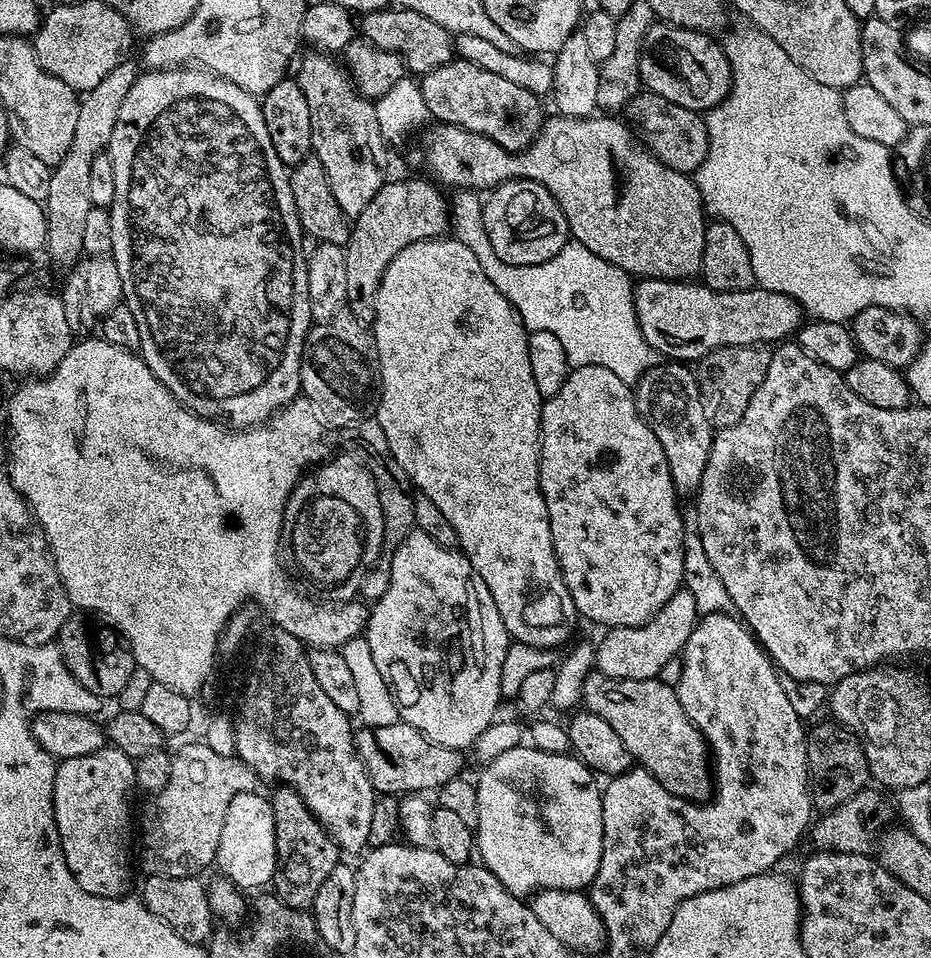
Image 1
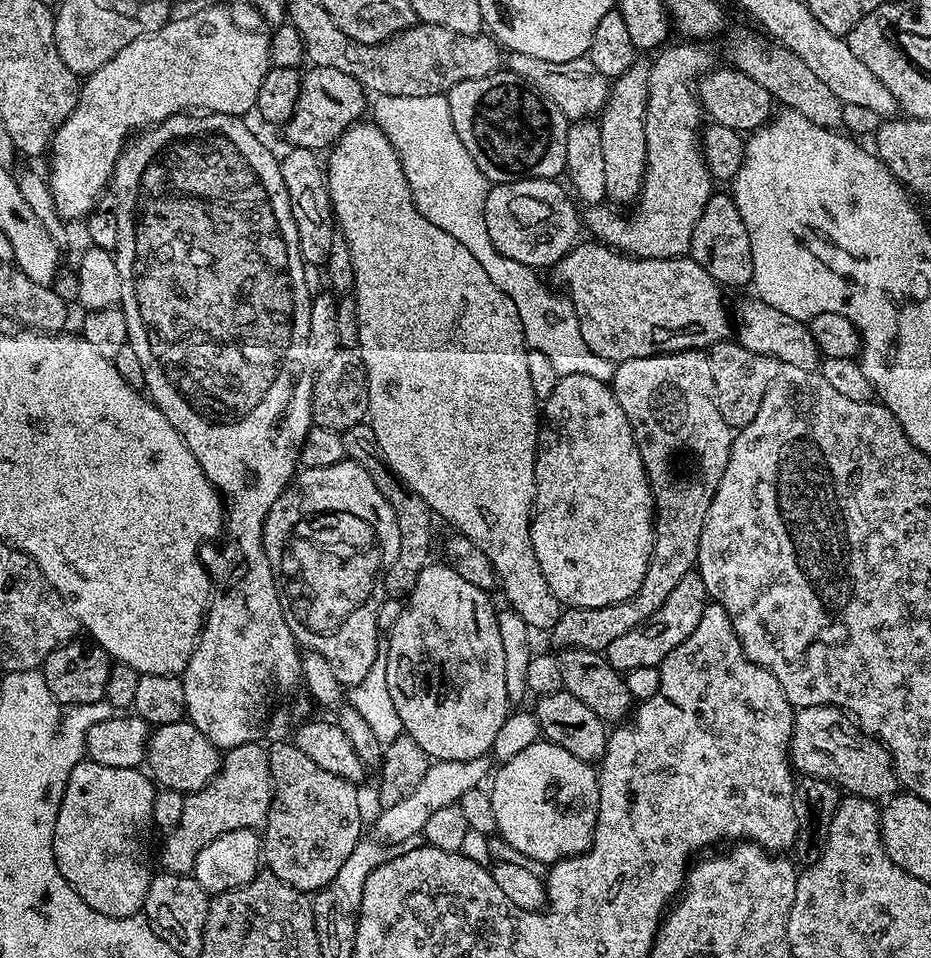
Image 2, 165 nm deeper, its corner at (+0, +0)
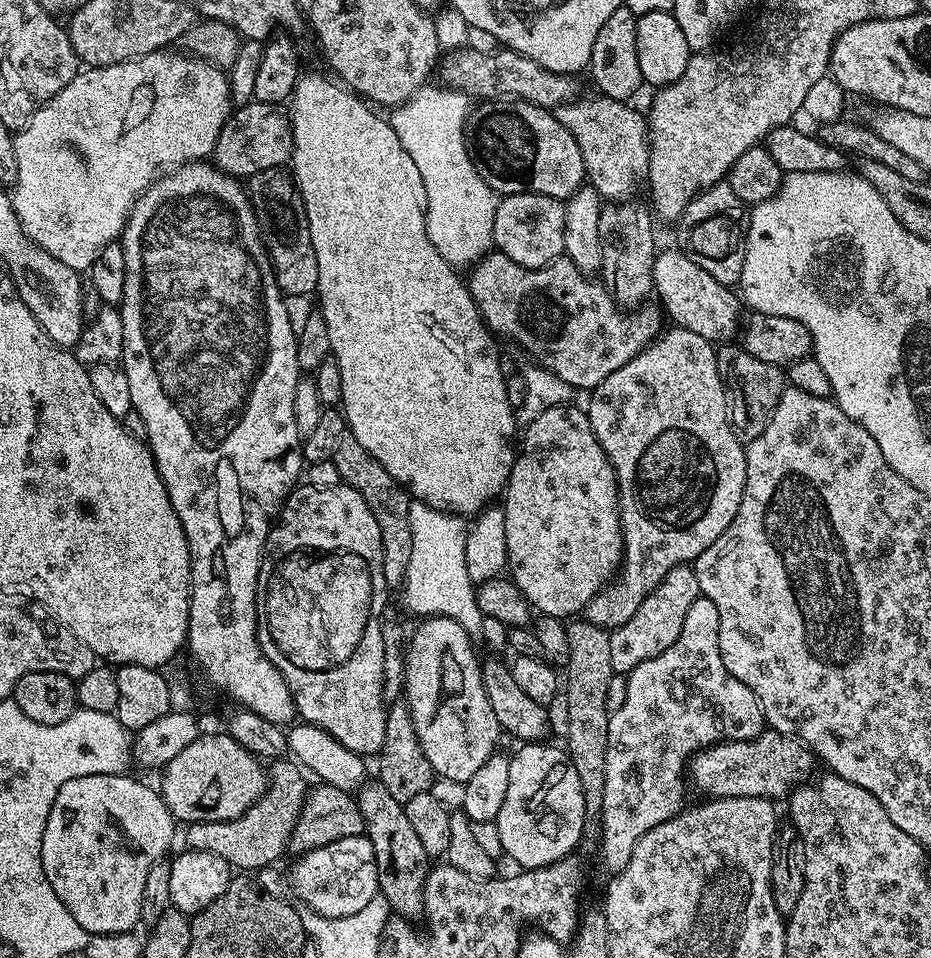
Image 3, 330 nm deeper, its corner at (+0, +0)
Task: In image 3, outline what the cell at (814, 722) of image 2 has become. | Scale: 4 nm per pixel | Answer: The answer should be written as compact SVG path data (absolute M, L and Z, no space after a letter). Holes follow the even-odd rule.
M765 730L753 740L726 740L719 744L711 744L709 748L703 748L692 757L687 769L686 776L700 792L705 792L705 797L719 798L721 796L737 796L738 798L766 798L773 802L787 797L792 789L805 783L813 775L812 771L818 765L817 757L811 747L800 743L799 740L784 736L781 732Z

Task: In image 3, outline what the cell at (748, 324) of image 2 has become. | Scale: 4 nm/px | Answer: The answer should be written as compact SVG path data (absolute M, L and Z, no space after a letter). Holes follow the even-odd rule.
M661 251L657 255L652 267L652 286L655 295L660 295L659 303L667 319L669 316L675 327L694 330L694 334L702 334L702 338L713 342L727 341L735 337L732 336L735 332L737 335L742 324L741 297L729 285L718 282L718 278L706 274L702 266L690 262L690 258L686 258L684 252Z

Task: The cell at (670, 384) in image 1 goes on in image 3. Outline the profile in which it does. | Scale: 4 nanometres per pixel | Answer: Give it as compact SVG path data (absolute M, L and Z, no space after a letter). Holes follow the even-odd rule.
M675 326L661 331L660 335L642 349L626 366L618 366L614 374L610 374L597 388L591 389L592 396L586 403L588 421L592 427L592 432L598 438L606 458L611 462L612 469L616 472L616 482L620 493L620 528L624 532L624 559L614 577L614 579L605 584L594 598L585 606L582 616L599 628L614 629L622 626L622 622L630 622L634 618L638 606L646 602L646 598L670 574L672 568L677 568L680 564L691 565L734 522L734 514L738 514L738 506L742 502L742 490L746 486L746 458L744 457L746 448L741 444L736 436L736 430L732 427L732 417L728 411L728 393L724 391L724 383L718 374L716 365L716 348L713 341L702 338L702 334L694 334L694 330L677 328Z

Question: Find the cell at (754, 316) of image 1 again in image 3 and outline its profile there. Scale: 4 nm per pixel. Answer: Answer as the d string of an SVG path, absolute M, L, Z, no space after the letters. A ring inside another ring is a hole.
M492 250L471 265L469 272L472 273L467 273L466 283L488 331L500 338L509 336L518 347L525 348L533 356L537 365L548 369L575 390L597 388L610 374L614 374L614 370L618 370L618 366L626 366L630 358L647 348L662 331L662 312L655 303L645 303L629 311L632 312L629 316L623 316L620 313L623 311L603 283L596 281L595 284L592 281L595 279L580 272L578 266L566 258L554 260L544 268L523 268L505 252Z

